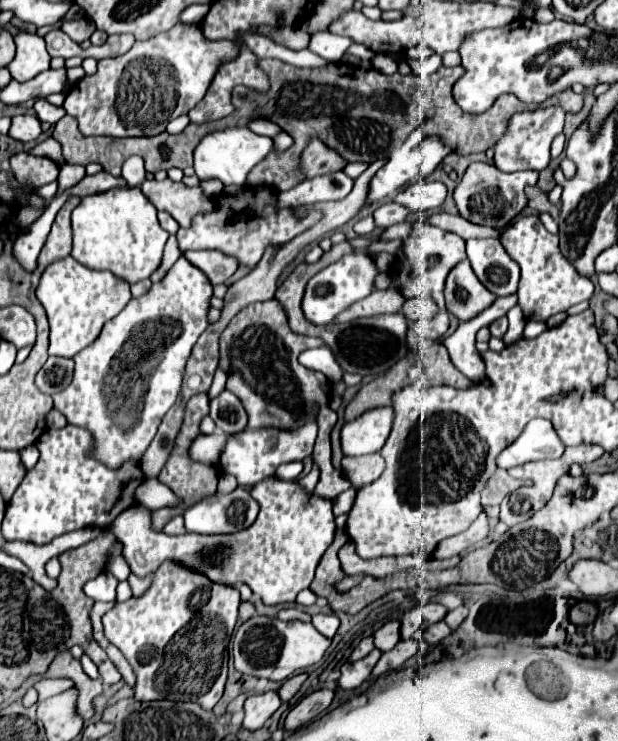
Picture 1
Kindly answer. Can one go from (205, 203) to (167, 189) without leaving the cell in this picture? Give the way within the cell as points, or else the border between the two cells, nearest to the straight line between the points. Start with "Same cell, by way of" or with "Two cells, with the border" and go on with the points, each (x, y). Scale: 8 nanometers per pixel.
Same cell, by way of (185, 197)

